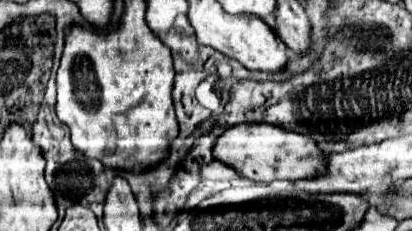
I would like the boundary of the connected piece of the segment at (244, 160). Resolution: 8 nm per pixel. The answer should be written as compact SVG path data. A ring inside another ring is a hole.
M270 123L234 125L226 129L214 145L214 157L218 161L234 167L244 177L262 183L314 179L314 175L322 171L322 163L326 163L326 157L316 157L318 151L320 149L312 137L296 131L286 131Z

